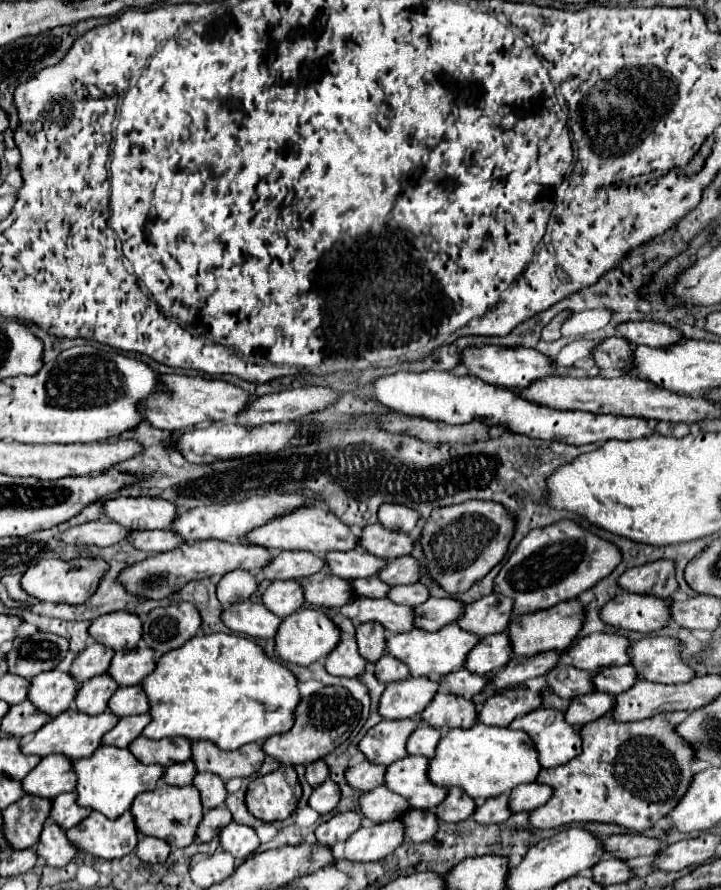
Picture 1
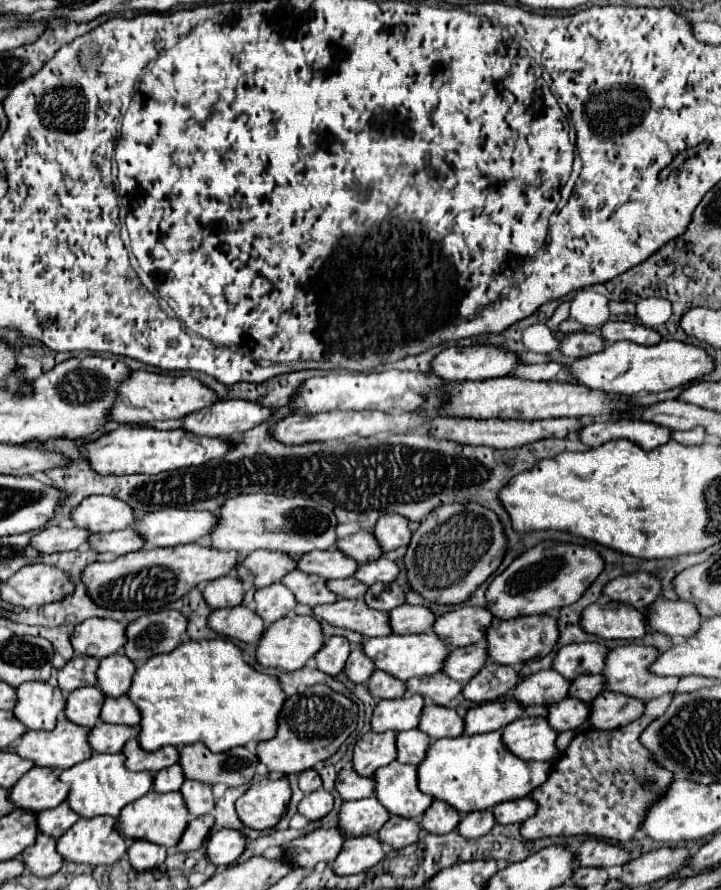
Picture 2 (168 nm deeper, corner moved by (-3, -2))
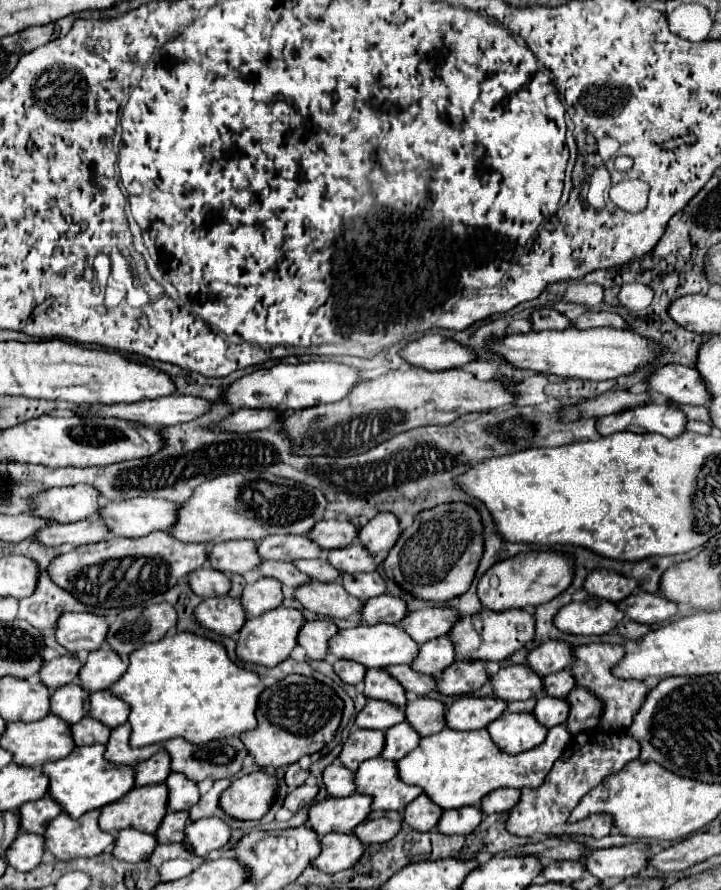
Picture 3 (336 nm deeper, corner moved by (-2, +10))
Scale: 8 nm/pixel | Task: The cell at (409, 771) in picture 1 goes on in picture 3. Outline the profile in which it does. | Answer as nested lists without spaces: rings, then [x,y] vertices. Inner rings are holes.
[[[383,756],[365,760],[355,774],[357,792],[373,796],[373,810],[397,810],[403,812],[413,798],[421,796],[421,788],[405,784],[399,778],[397,764]]]

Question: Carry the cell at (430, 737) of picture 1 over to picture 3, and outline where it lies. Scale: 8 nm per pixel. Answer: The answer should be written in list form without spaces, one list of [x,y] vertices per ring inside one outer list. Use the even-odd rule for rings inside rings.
[[[405,722],[395,724],[385,732],[385,750],[381,756],[389,760],[401,760],[411,750],[415,750],[419,742],[421,742],[421,736],[417,736],[417,732],[409,728],[409,724]]]

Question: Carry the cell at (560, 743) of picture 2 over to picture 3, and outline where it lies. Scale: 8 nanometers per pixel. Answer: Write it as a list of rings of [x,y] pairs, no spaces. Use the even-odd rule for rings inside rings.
[[[561,724],[551,728],[547,740],[537,748],[511,756],[497,750],[497,744],[493,744],[487,728],[481,728],[477,732],[445,728],[441,734],[421,738],[421,744],[413,752],[409,752],[409,756],[401,758],[397,762],[397,768],[403,782],[421,786],[435,804],[451,810],[479,804],[483,796],[497,788],[537,788],[569,742],[569,730],[565,728],[565,724]]]

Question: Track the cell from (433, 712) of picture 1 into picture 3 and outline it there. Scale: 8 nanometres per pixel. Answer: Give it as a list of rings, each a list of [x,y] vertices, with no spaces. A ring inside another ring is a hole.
[[[421,696],[413,702],[407,702],[405,706],[407,722],[421,734],[431,736],[441,732],[445,724],[445,704],[427,696]]]

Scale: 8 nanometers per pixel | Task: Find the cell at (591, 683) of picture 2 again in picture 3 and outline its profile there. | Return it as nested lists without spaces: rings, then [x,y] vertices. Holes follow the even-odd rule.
[[[569,670],[555,672],[555,674],[545,676],[545,690],[547,690],[549,696],[563,698],[563,696],[567,696],[573,688],[575,688],[575,684],[573,684],[573,672],[569,672]]]

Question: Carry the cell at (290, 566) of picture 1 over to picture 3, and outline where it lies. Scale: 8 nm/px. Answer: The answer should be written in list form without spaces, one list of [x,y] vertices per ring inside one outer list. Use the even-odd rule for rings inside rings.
[[[233,540],[215,544],[209,552],[209,562],[215,570],[245,574],[261,564],[261,556],[257,556],[257,542]]]

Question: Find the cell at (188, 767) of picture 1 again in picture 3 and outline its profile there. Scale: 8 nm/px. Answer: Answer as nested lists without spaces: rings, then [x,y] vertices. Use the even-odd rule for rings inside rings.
[[[161,748],[161,752],[157,752],[155,756],[151,756],[149,760],[145,760],[141,764],[137,764],[137,768],[135,768],[137,786],[165,782],[169,774],[171,774],[169,772],[169,754],[165,752],[165,748]]]

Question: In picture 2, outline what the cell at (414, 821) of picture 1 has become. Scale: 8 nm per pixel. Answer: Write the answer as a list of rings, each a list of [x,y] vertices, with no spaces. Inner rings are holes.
[[[390,816],[390,820],[382,826],[382,830],[376,834],[376,838],[394,850],[400,850],[400,848],[414,844],[414,840],[418,840],[418,834],[420,834],[418,822],[406,820],[400,816]]]

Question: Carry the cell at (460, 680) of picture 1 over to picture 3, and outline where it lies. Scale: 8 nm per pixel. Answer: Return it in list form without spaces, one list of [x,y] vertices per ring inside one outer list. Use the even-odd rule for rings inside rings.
[[[389,666],[387,670],[403,684],[405,690],[415,692],[417,696],[427,696],[431,690],[435,690],[435,684],[437,684],[435,676],[425,676],[423,672],[417,672],[409,666]]]

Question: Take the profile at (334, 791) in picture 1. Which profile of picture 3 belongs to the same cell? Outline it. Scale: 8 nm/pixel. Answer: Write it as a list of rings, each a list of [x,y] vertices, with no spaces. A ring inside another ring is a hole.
[[[303,784],[303,786],[299,786],[299,788],[295,788],[295,790],[291,790],[287,794],[283,806],[287,810],[291,810],[291,812],[299,812],[301,808],[313,804],[317,792],[319,792],[319,786],[317,784]]]

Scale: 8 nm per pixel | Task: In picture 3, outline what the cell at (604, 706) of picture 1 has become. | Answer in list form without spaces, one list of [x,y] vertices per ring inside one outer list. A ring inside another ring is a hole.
[[[539,696],[533,714],[537,716],[537,720],[539,720],[543,726],[553,728],[553,726],[557,726],[557,724],[565,724],[565,720],[567,720],[567,716],[569,716],[569,704],[567,704],[565,698]]]

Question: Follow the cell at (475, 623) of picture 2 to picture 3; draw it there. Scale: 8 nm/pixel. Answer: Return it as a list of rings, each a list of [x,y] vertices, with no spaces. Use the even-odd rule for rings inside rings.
[[[443,606],[443,608],[423,608],[417,612],[409,612],[403,620],[401,626],[405,632],[417,642],[423,644],[433,638],[441,638],[449,634],[449,628],[459,620],[459,612],[453,606]]]

